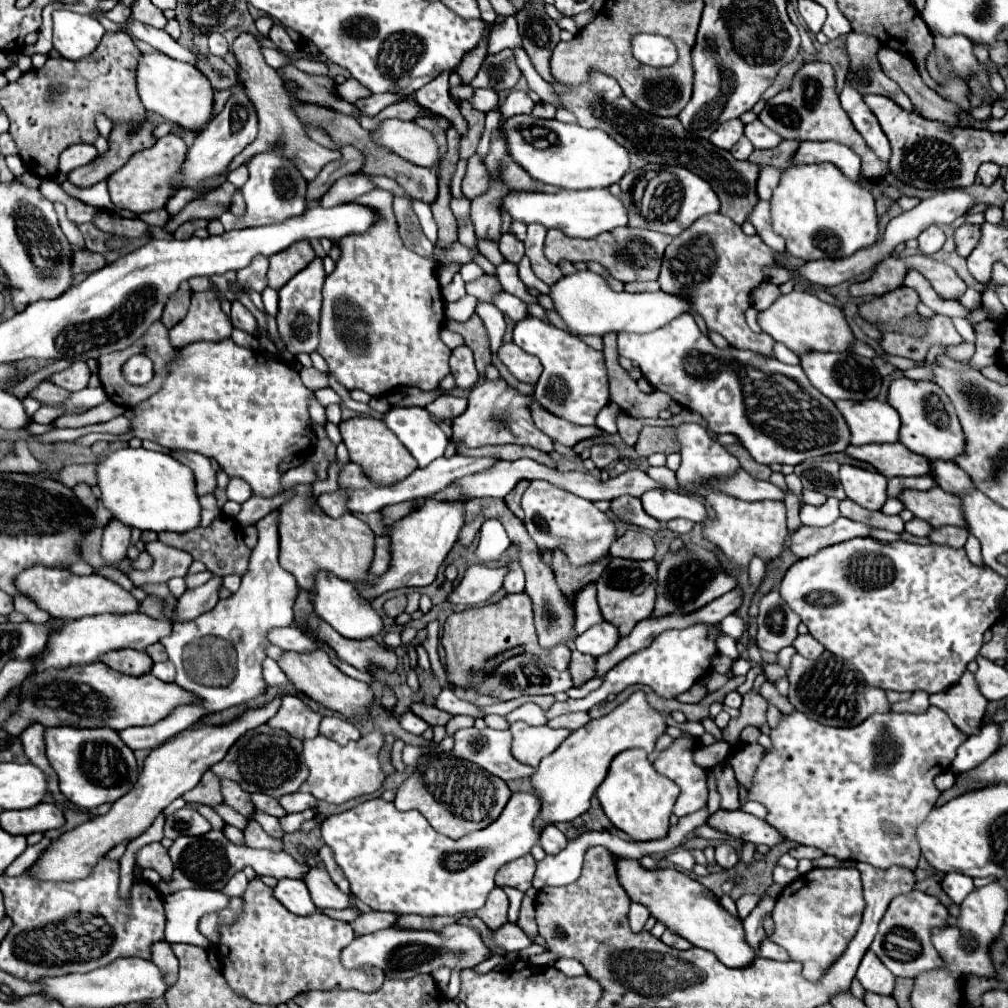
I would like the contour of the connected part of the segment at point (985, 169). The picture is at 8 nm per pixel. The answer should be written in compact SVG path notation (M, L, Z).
M983 163L981 167L979 167L979 177L981 177L981 183L983 185L993 185L993 181L999 177L999 165L995 165L995 163Z

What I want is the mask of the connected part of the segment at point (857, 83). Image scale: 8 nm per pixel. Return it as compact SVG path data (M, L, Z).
M851 31L847 35L847 49L849 49L849 79L851 85L861 93L861 95L885 95L889 99L893 99L897 105L901 105L907 111L913 111L913 105L909 101L909 97L901 91L901 87L891 81L879 67L877 63L877 49L881 47L881 43L877 43L877 39L861 35Z

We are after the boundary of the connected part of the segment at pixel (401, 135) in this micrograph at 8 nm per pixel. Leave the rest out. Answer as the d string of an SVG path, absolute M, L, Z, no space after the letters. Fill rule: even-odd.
M387 119L373 133L373 139L421 167L433 167L439 157L439 145L433 133L413 121Z

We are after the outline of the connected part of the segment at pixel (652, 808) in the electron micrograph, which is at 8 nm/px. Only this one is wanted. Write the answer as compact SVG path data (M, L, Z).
M627 749L615 755L605 781L597 787L597 799L601 801L605 815L617 829L625 831L635 841L665 837L665 831L669 829L669 815L673 811L677 795L679 787L671 779L655 771L643 749Z

